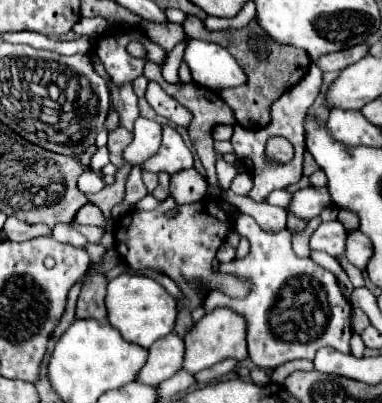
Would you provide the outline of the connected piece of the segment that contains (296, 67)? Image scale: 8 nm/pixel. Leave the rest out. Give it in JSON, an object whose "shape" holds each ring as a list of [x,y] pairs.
{"shape":[[[187,16],[181,26],[189,38],[201,38],[201,40],[221,44],[237,60],[237,64],[245,70],[247,84],[237,86],[237,88],[225,88],[221,92],[223,100],[233,110],[237,124],[241,124],[245,128],[251,128],[251,130],[265,128],[269,124],[271,104],[283,92],[291,90],[309,70],[307,52],[303,52],[301,48],[289,48],[283,44],[275,44],[275,40],[271,40],[271,36],[267,36],[267,32],[263,32],[263,28],[259,28],[259,22],[255,18],[245,28],[237,28],[237,30],[227,28],[227,30],[219,30],[219,32],[209,32],[197,16]]]}

